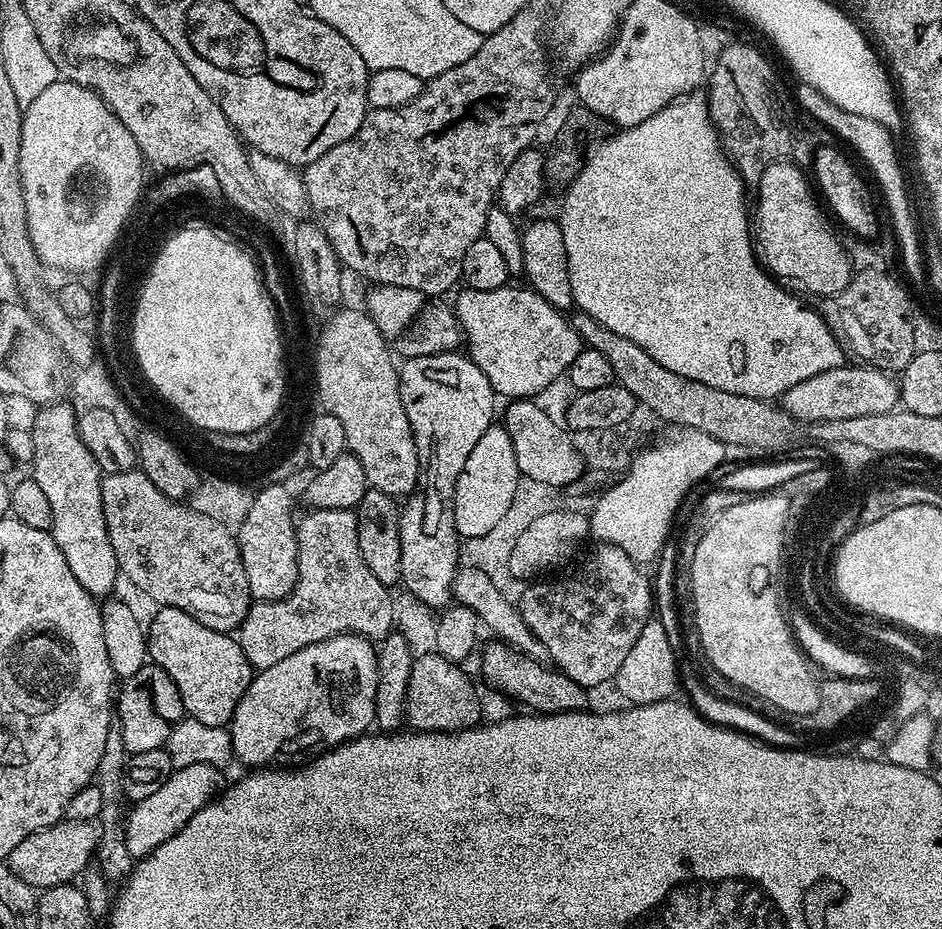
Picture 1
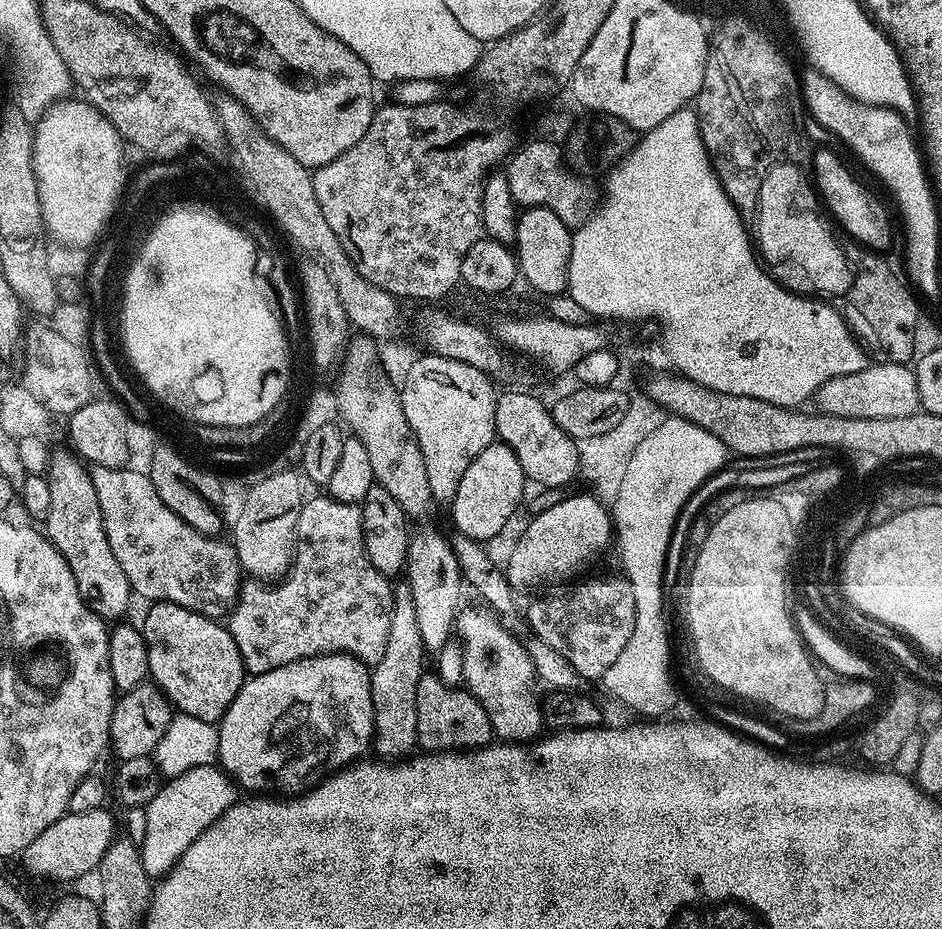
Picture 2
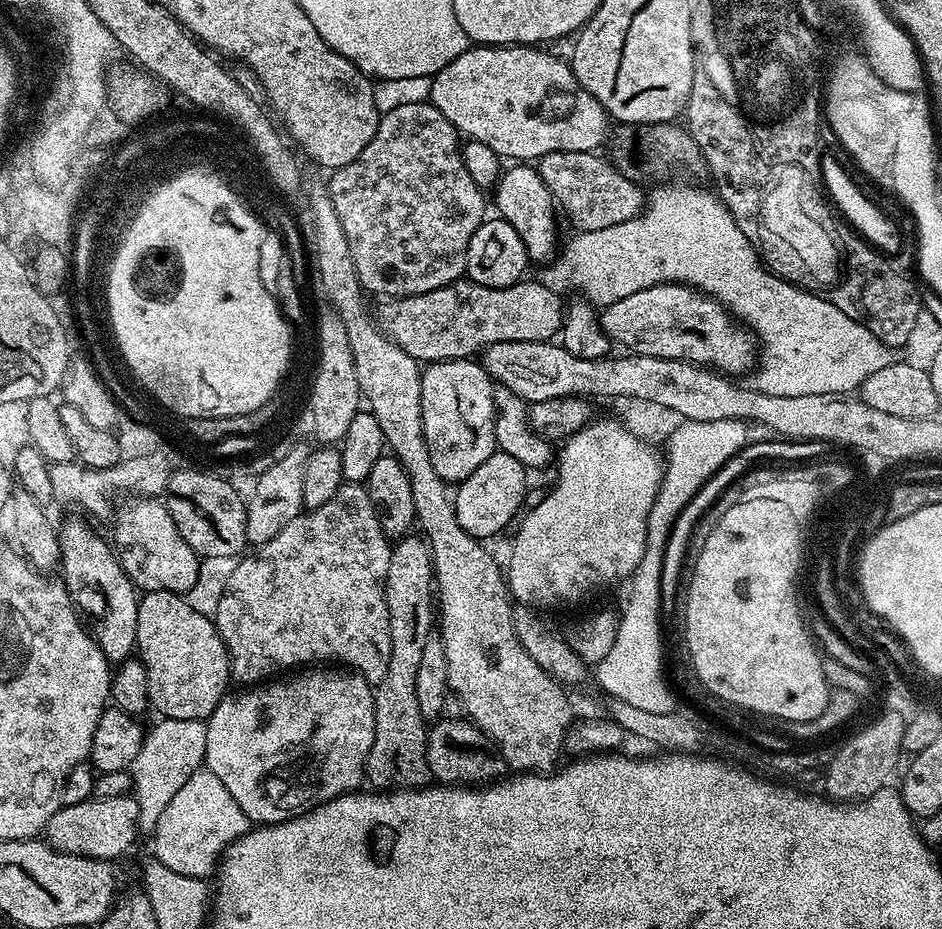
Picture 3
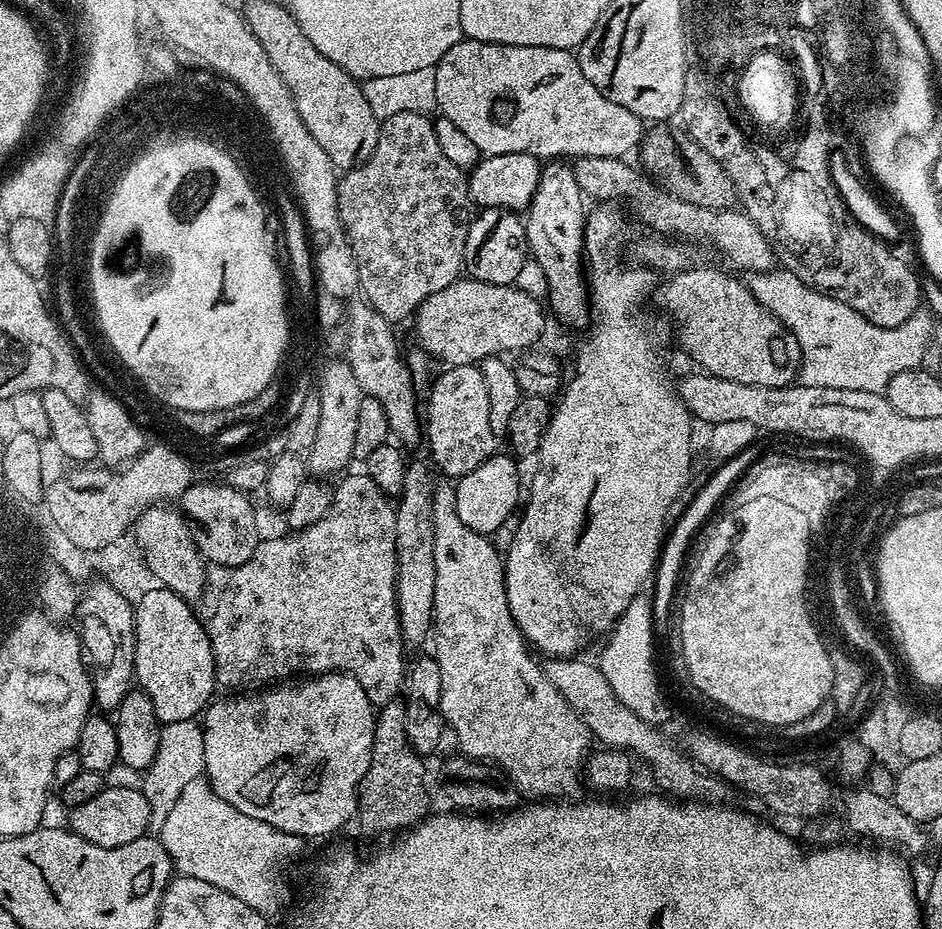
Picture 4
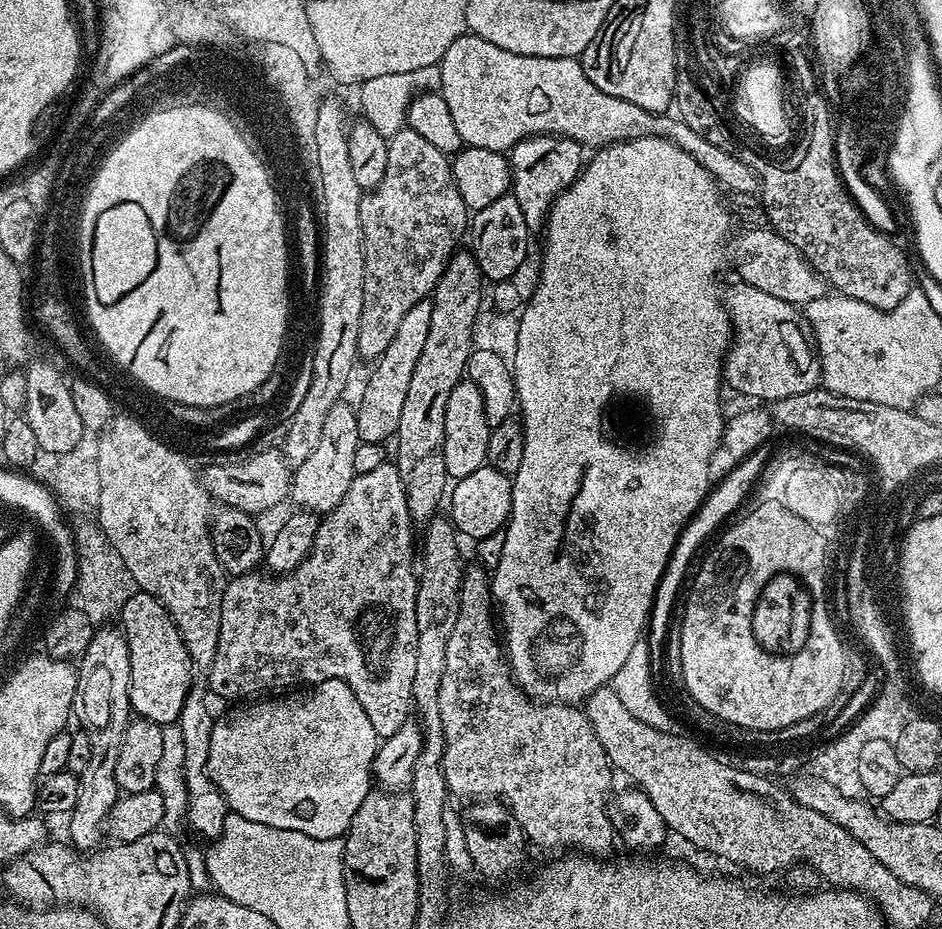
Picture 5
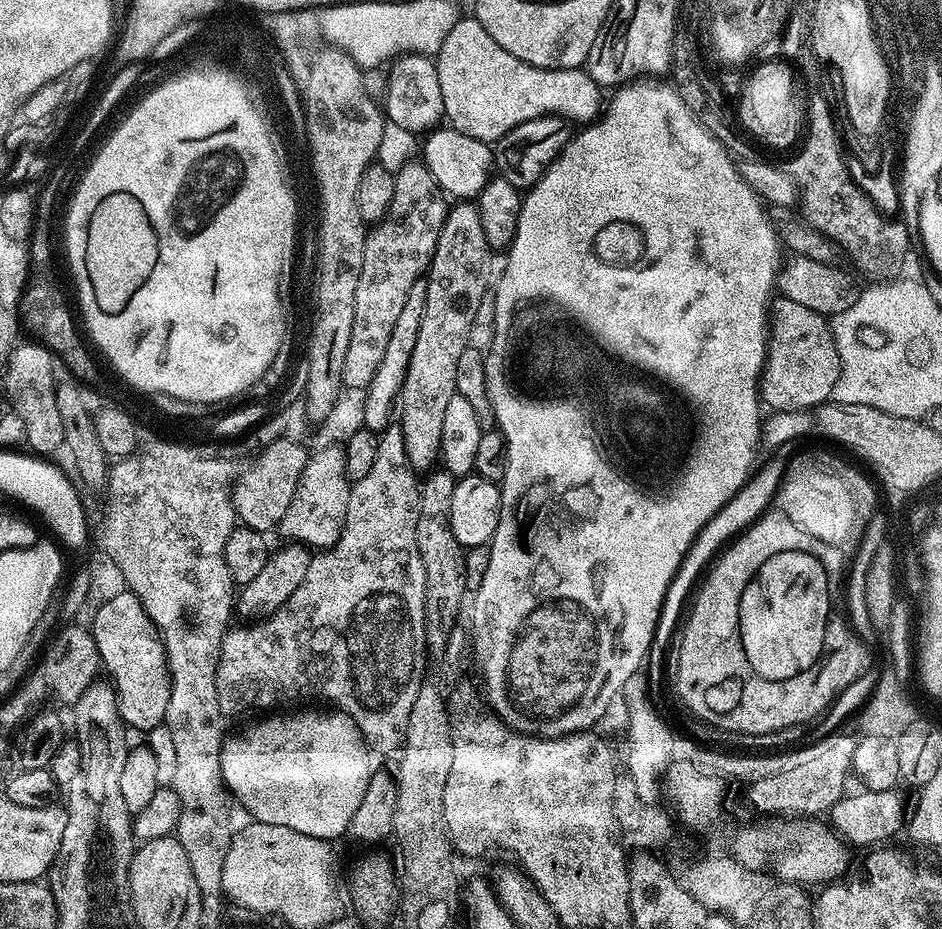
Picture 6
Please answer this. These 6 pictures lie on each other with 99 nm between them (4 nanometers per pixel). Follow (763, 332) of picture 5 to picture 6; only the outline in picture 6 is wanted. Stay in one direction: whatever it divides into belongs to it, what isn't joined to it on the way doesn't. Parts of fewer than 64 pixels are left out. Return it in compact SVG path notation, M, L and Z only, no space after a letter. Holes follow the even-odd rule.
M783 298L770 304L770 327L766 332L766 359L758 381L758 396L764 404L770 402L778 413L803 413L814 410L835 393L840 377L840 359L834 346L831 323L809 307Z

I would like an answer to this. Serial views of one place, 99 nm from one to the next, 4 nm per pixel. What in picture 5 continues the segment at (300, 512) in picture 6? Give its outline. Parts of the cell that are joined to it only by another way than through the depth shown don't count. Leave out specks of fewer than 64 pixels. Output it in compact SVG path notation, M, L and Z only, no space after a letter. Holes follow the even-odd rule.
M341 402L330 406L330 414L326 414L326 423L318 441L318 447L310 453L310 458L302 462L292 473L290 500L297 509L317 514L327 514L342 502L346 490L350 490L350 482L358 475L354 470L354 454L358 451L358 418L355 407Z

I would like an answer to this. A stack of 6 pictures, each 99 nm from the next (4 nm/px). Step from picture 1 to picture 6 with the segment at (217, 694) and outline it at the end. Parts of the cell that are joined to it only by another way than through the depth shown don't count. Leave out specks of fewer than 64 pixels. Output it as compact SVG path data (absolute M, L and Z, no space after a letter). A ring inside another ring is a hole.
M127 590L110 598L110 602L99 605L95 611L96 617L90 622L90 629L98 646L101 665L112 674L110 680L116 689L120 717L129 729L137 728L141 734L147 734L164 724L166 706L170 706L172 675L168 672L168 654L164 649L164 640L160 637L160 629L150 619L140 599Z

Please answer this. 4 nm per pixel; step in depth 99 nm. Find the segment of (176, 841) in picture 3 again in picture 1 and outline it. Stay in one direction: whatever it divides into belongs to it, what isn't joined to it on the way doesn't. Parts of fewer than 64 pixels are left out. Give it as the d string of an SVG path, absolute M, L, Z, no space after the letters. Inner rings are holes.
M209 764L177 768L156 793L150 794L150 798L135 801L127 809L122 833L122 843L130 850L133 858L149 856L159 844L178 834L178 830L182 830L186 822L190 822L195 812L206 807L218 792L216 776L218 769Z

